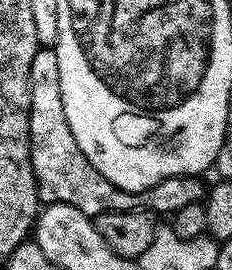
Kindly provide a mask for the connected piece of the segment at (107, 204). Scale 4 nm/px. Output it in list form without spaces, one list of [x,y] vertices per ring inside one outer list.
[[[40,47],[30,68],[30,158],[36,175],[39,202],[46,205],[71,205],[93,219],[100,213],[136,209],[151,214],[173,215],[180,207],[197,205],[208,192],[201,176],[173,177],[142,193],[129,193],[104,179],[72,139],[72,127],[64,116],[64,99],[60,95],[60,63],[53,47]]]

